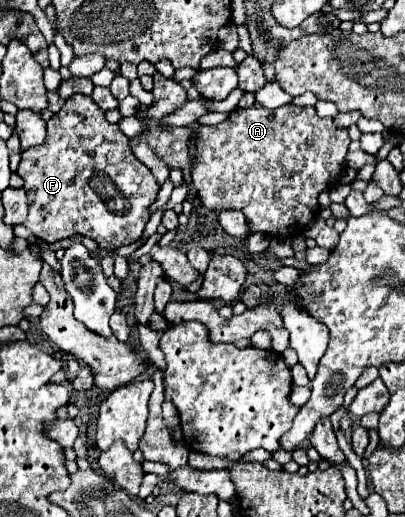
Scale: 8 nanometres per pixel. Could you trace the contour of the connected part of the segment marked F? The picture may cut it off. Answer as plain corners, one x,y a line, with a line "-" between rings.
81,93
71,95
61,111
47,121
45,143
21,153
17,175
25,181
23,189
29,199
29,215
23,225
39,241
55,243
79,233
91,237
103,249
131,245
141,237
151,215
151,205
161,189
153,173
131,153
129,139
123,135
119,125
111,125
105,119
105,111
101,111
89,95

